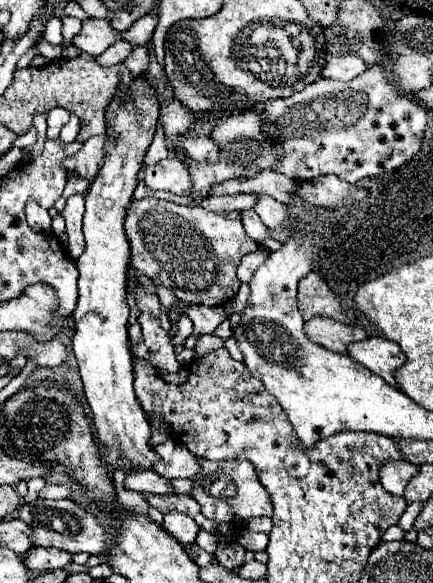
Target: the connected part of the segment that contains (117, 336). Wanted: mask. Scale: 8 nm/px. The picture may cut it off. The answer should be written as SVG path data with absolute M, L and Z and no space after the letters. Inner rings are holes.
M132 81L128 85L128 93L118 99L114 99L106 109L106 127L108 127L108 143L106 143L106 157L102 159L102 165L98 169L96 179L90 183L86 193L86 213L84 213L84 253L76 259L76 267L80 271L78 277L78 309L74 311L74 355L78 359L78 369L84 383L86 401L94 415L94 427L98 431L100 443L106 447L106 461L110 467L124 467L130 469L150 469L154 461L158 461L158 455L148 445L150 439L150 423L146 419L144 409L138 405L138 399L134 395L134 357L130 351L128 341L128 303L126 303L126 269L130 259L130 245L128 237L124 233L124 217L126 217L126 205L132 199L132 193L138 183L138 173L142 169L142 159L152 143L152 137L156 133L158 123L158 97L154 87L148 81ZM118 451L122 451L126 457L118 459Z

